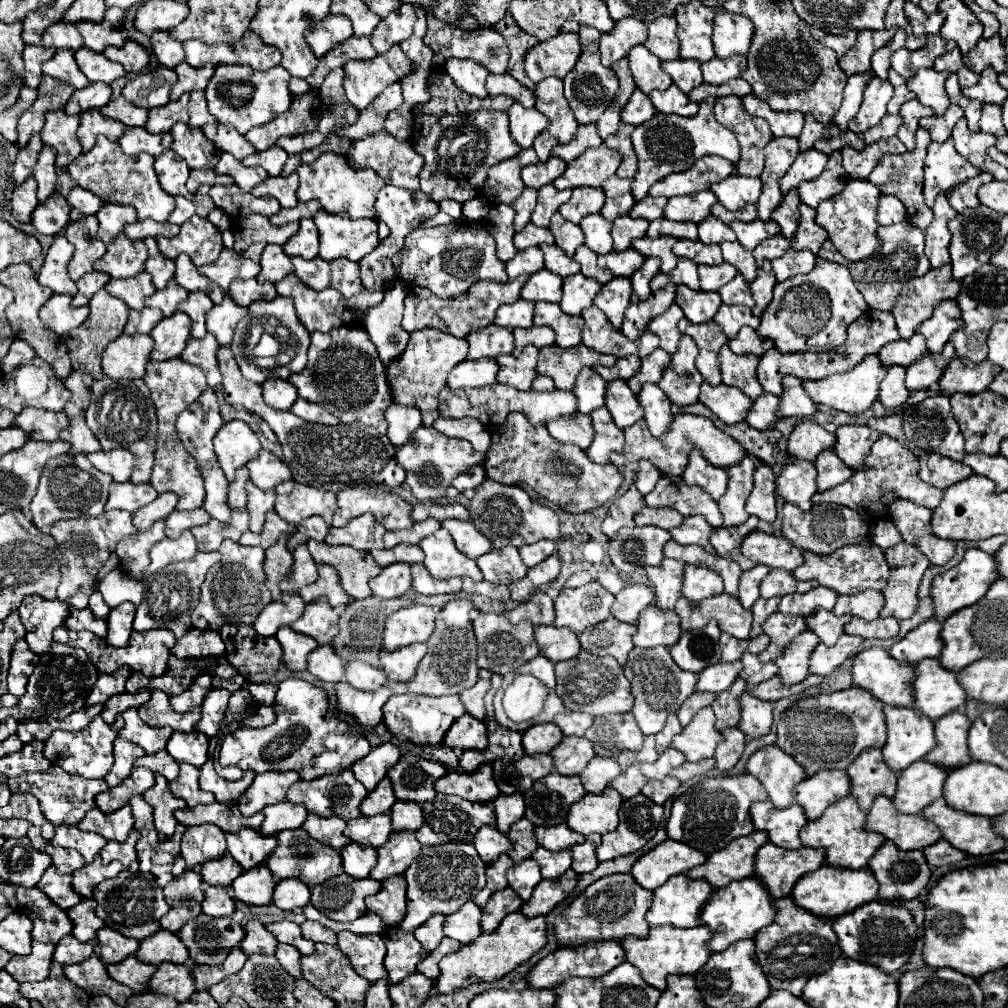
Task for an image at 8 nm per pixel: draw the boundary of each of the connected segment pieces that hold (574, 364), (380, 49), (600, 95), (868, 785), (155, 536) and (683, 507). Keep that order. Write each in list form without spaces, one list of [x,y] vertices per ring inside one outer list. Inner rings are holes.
[[[554,344],[540,350],[538,374],[550,376],[558,390],[572,390],[578,372],[584,366],[594,366],[594,364],[614,366],[616,356],[604,356],[600,352],[596,354],[584,344],[578,344],[572,348],[560,348]]]
[[[402,4],[396,12],[390,12],[370,36],[374,50],[378,54],[384,54],[394,44],[400,44],[402,40],[412,36],[414,22],[416,22],[416,14],[412,4]]]
[[[582,24],[578,36],[580,36],[580,42],[582,42],[584,48],[582,48],[582,56],[580,56],[576,68],[564,78],[564,92],[566,92],[566,100],[570,102],[572,112],[576,116],[576,122],[578,124],[592,124],[602,116],[602,112],[612,102],[612,98],[618,90],[618,78],[610,68],[604,68],[600,64],[600,56],[598,56],[598,50],[596,50],[598,40],[600,40],[600,32],[592,26]],[[592,44],[594,44],[594,48],[592,48]]]
[[[872,748],[864,750],[848,768],[846,774],[850,778],[850,794],[856,796],[860,808],[864,812],[870,810],[872,802],[876,796],[888,796],[892,798],[896,792],[896,782],[898,782],[898,772],[892,772],[884,760],[882,752]]]
[[[156,520],[156,524],[152,524],[150,530],[136,532],[136,536],[128,536],[120,540],[116,554],[120,558],[124,572],[136,580],[142,580],[142,574],[150,564],[148,552],[162,538],[164,538],[164,520]]]
[[[660,476],[658,484],[650,494],[644,496],[648,506],[668,506],[678,510],[682,516],[702,514],[712,528],[722,526],[722,516],[718,504],[702,488],[686,486],[682,478]]]

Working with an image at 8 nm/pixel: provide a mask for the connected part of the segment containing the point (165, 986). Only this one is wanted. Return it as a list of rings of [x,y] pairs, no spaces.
[[[164,962],[158,966],[148,988],[152,992],[172,996],[178,1002],[188,1000],[196,992],[190,968],[186,964],[170,964],[170,962]]]

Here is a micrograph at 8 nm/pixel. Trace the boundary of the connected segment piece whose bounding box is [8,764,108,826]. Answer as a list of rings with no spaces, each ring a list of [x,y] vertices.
[[[54,764],[48,768],[48,772],[42,772],[42,774],[24,774],[18,778],[10,778],[8,786],[10,786],[10,792],[28,792],[36,796],[44,816],[54,826],[62,826],[62,824],[76,826],[88,810],[96,808],[96,802],[94,802],[96,794],[108,790],[108,784],[104,780],[84,780],[80,776],[70,776]]]

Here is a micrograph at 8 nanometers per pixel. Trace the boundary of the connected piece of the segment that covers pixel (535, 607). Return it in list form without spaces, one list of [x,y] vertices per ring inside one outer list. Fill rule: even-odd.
[[[536,590],[530,600],[518,604],[514,610],[508,612],[508,620],[518,624],[520,620],[530,620],[534,626],[552,624],[554,622],[554,602],[544,592]]]

